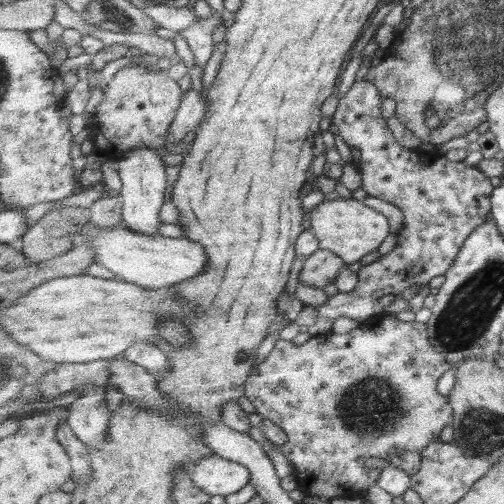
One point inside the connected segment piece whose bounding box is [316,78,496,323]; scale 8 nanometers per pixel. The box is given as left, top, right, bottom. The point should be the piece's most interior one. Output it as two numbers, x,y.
440,210

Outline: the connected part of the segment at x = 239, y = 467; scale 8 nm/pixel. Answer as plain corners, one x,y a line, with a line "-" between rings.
214,453
196,462
192,477
193,482
207,494
225,497
245,488
251,483
251,476
243,463

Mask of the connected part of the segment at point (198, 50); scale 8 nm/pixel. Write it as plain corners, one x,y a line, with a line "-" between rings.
216,14
208,18
198,18
194,25
188,26
185,30
179,31
178,34
189,44
190,50
193,52
195,65
202,69
207,66
207,62
213,56
213,34
217,24
220,24

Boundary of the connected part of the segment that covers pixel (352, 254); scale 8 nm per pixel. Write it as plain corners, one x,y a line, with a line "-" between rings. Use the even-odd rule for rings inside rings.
353,198
323,200
310,212
310,226
323,250
332,250
345,260
347,265
360,262
369,252
377,251
389,236
389,220
381,212
357,202

